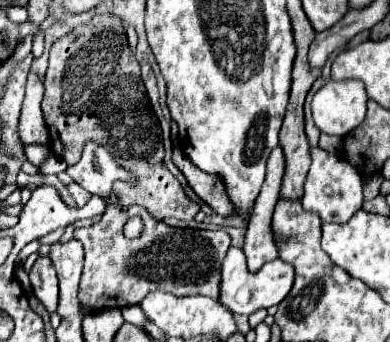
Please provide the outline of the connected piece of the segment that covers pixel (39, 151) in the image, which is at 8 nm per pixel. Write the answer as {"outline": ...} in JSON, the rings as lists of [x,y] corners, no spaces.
{"outline":[[[22,143],[22,147],[27,160],[37,167],[39,167],[44,162],[49,152],[48,146],[40,144],[26,145]]]}

